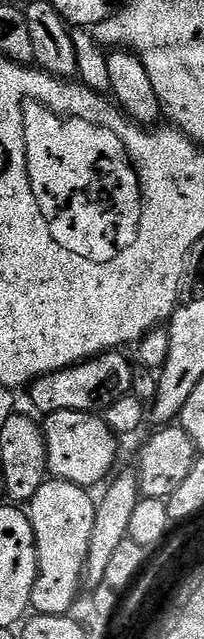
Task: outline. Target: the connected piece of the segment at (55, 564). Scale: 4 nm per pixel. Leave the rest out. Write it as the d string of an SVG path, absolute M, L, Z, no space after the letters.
M45 480L42 487L27 502L26 512L32 520L34 539L36 540L36 563L38 576L32 592L31 608L42 617L63 617L71 614L72 604L80 593L80 581L85 580L84 564L90 551L90 535L94 535L94 519L96 518L96 501L83 485L75 485L69 481Z

